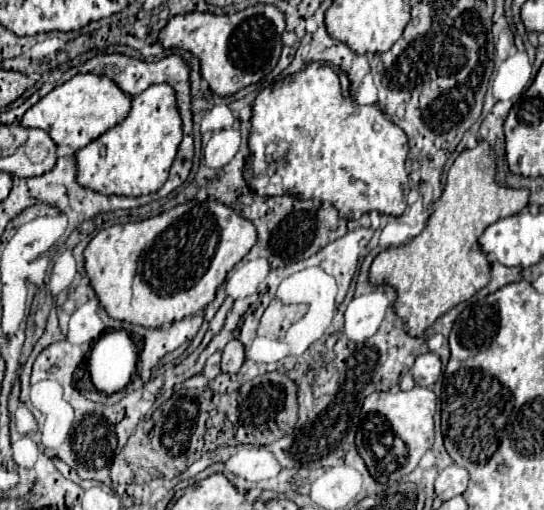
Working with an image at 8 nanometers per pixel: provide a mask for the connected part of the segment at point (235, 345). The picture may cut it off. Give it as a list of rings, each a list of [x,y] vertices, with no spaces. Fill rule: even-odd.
[[[239,339],[229,341],[227,347],[223,349],[223,359],[221,359],[223,373],[239,373],[243,363],[245,363],[245,345]]]

